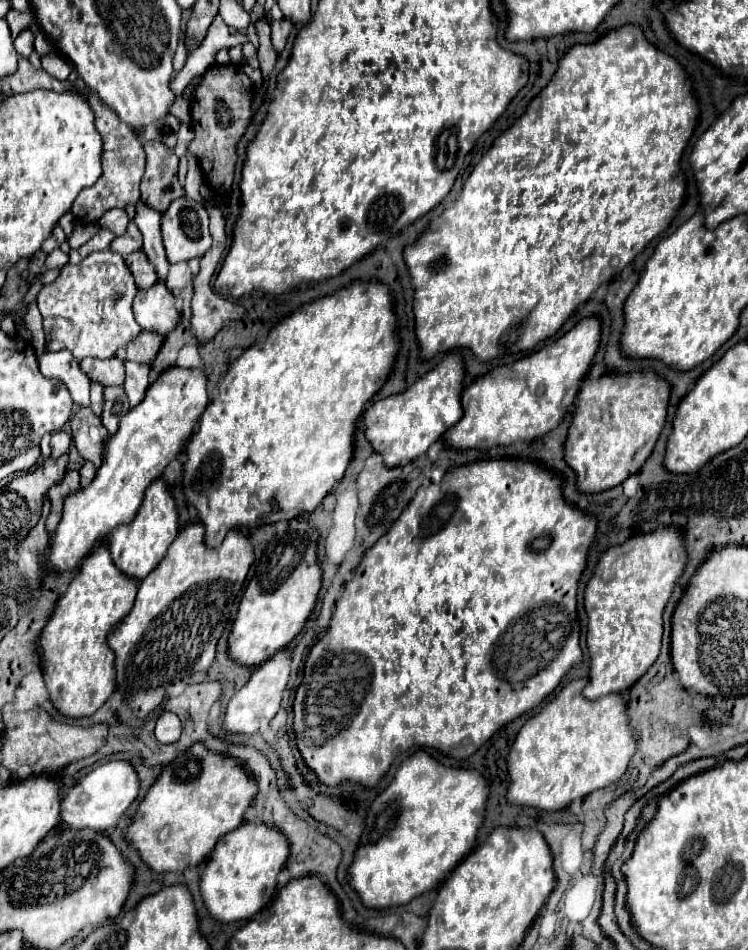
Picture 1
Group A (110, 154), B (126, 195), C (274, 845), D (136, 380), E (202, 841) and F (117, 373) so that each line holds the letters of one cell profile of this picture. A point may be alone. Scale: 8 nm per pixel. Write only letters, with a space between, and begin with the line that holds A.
A B
C
D
E
F

